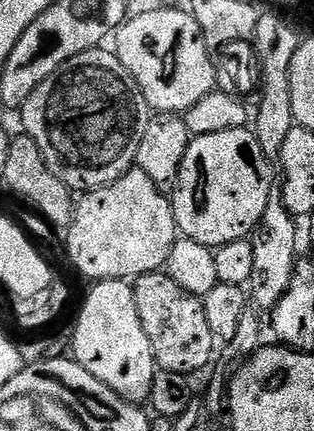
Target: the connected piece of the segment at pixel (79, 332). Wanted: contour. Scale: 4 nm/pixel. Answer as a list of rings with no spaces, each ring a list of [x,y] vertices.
[[[129,280],[99,281],[91,284],[90,293],[86,301],[81,302],[82,310],[78,313],[78,322],[72,328],[72,357],[73,360],[88,371],[88,375],[96,375],[100,383],[107,385],[116,395],[133,405],[141,406],[149,402],[152,391],[152,379],[156,372],[154,348],[148,339],[148,331],[144,331],[144,323],[140,323],[140,315],[136,311],[134,287]]]

